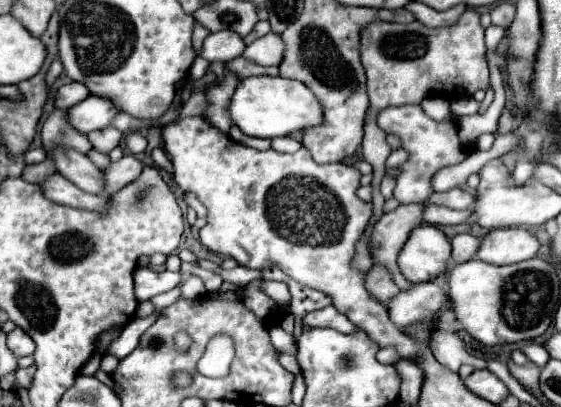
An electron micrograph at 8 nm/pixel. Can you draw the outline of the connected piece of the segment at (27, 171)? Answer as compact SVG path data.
M46 156L44 162L38 164L28 164L22 170L22 180L32 182L32 184L42 184L46 178L50 178L52 174L56 174L56 166L54 160L50 156Z

